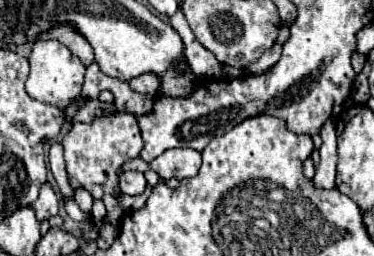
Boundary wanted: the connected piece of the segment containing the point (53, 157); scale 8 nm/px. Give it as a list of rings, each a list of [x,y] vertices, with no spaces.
[[[52,143],[50,151],[48,151],[48,165],[50,171],[60,187],[60,193],[64,193],[64,197],[72,197],[74,191],[68,185],[68,177],[66,177],[66,167],[64,167],[64,155],[62,155],[62,145],[60,143]]]

